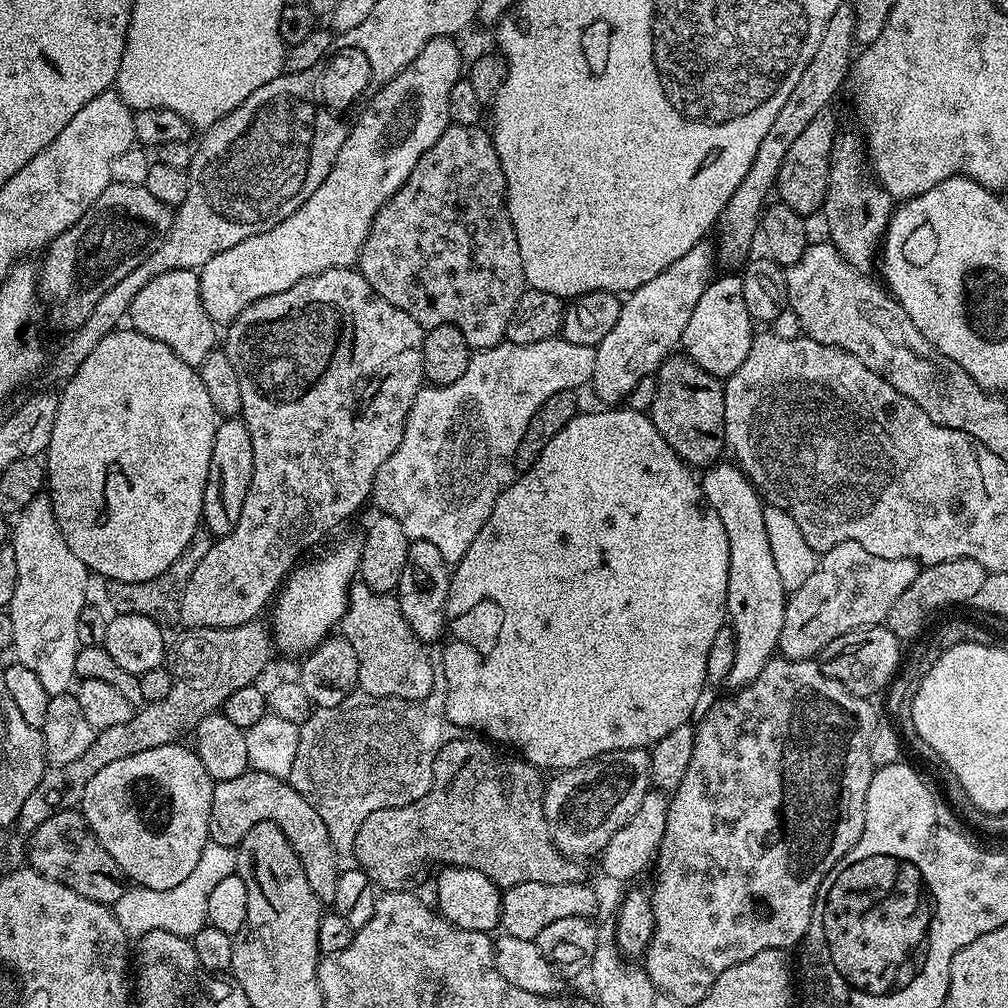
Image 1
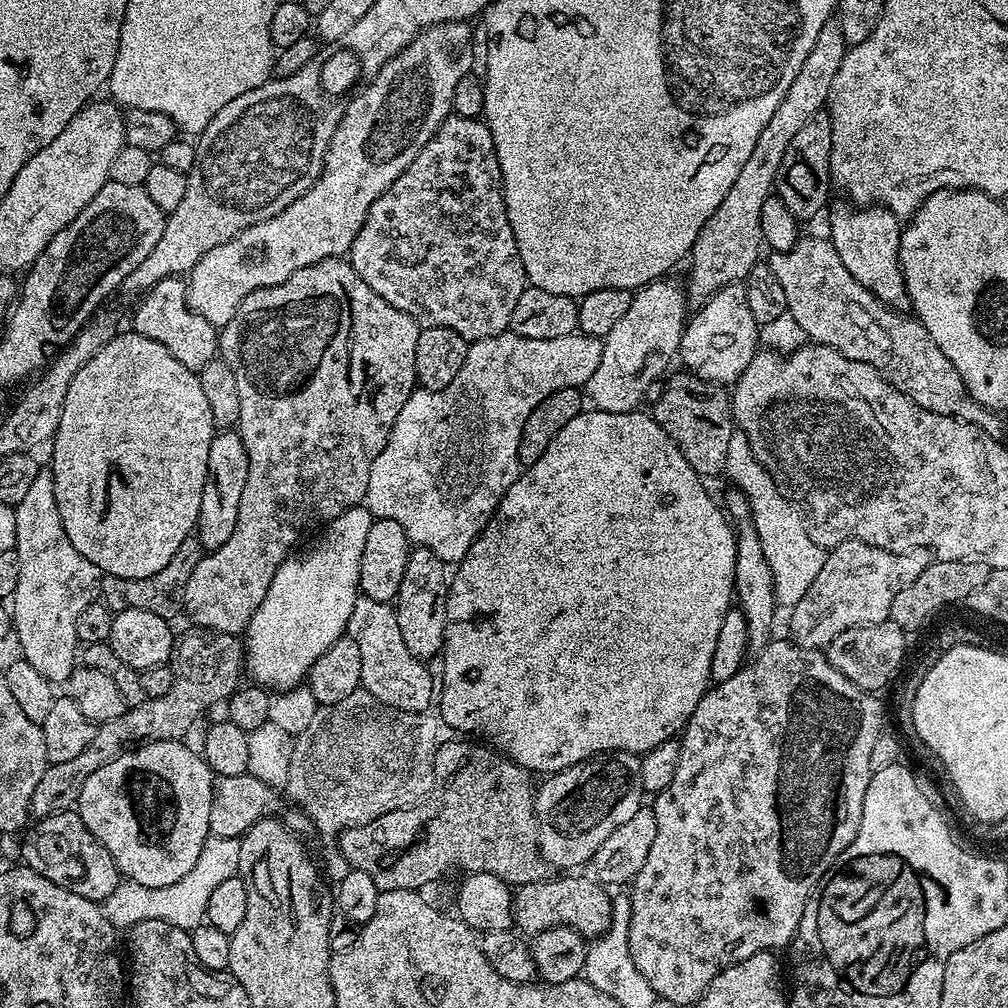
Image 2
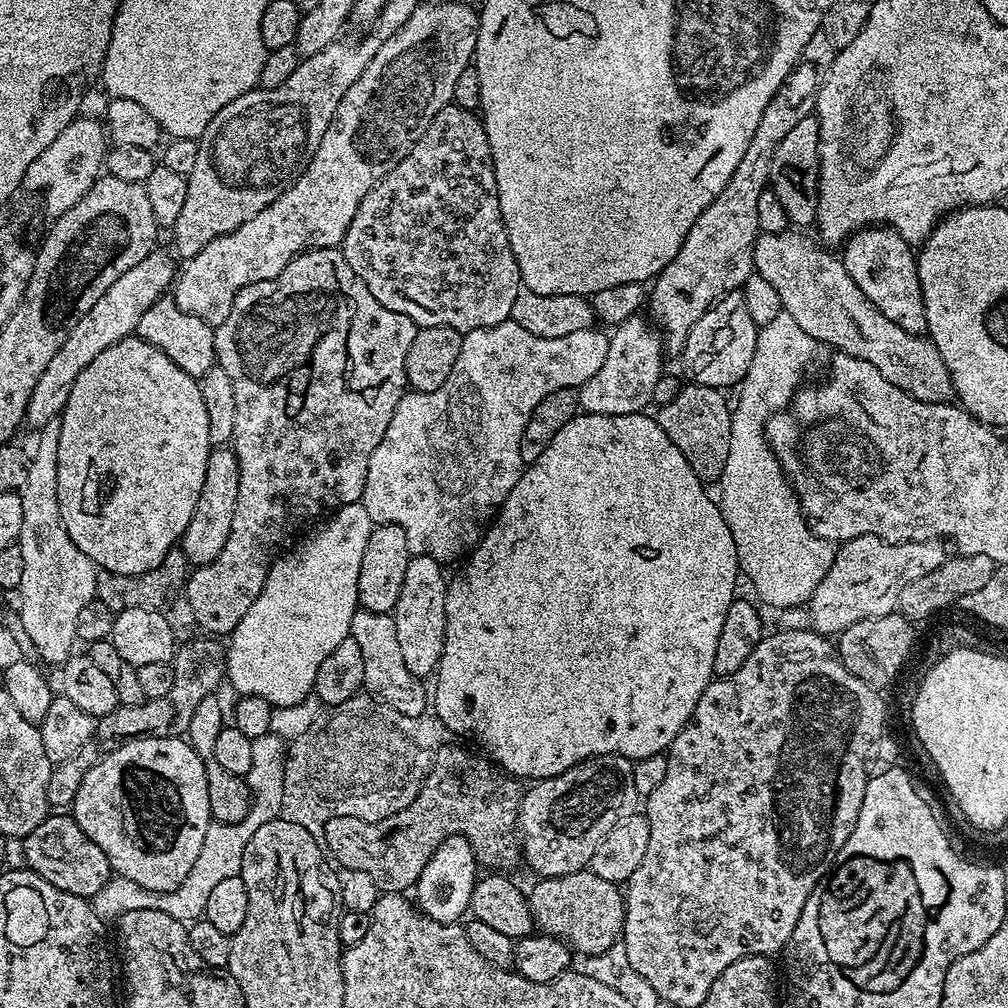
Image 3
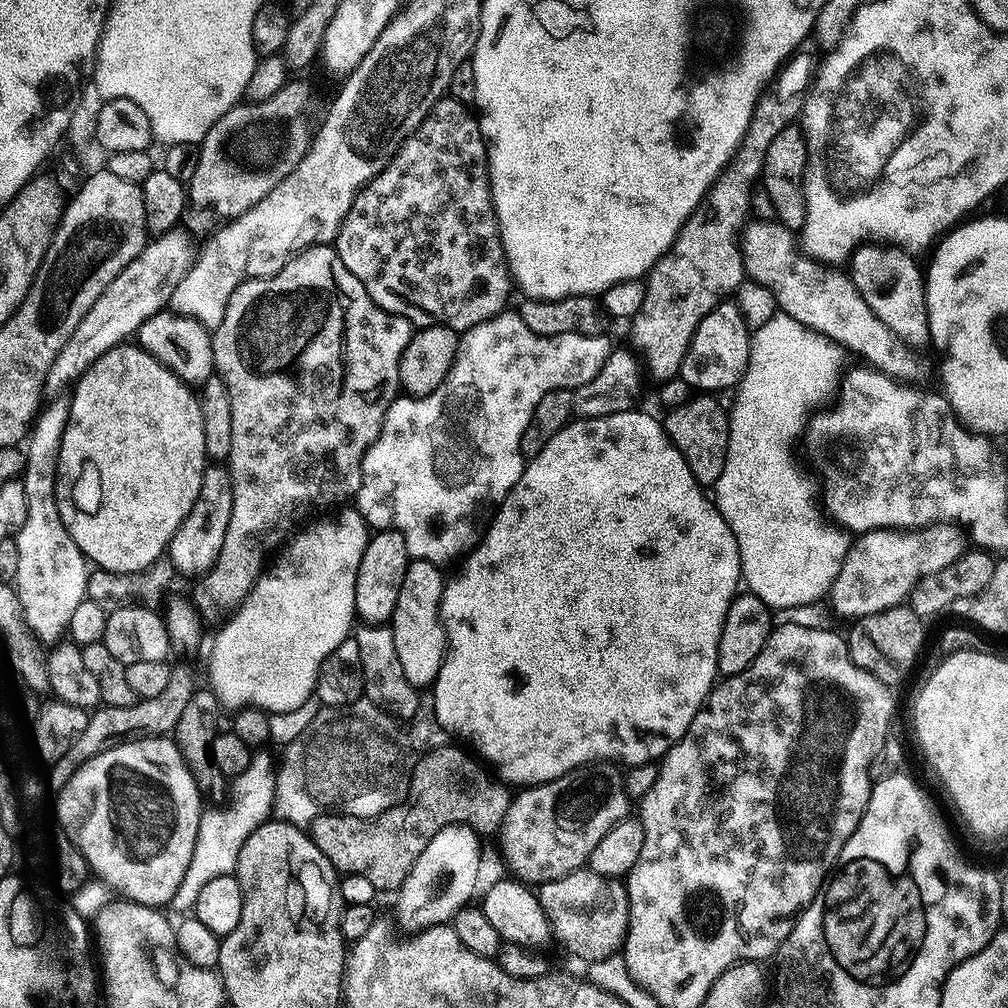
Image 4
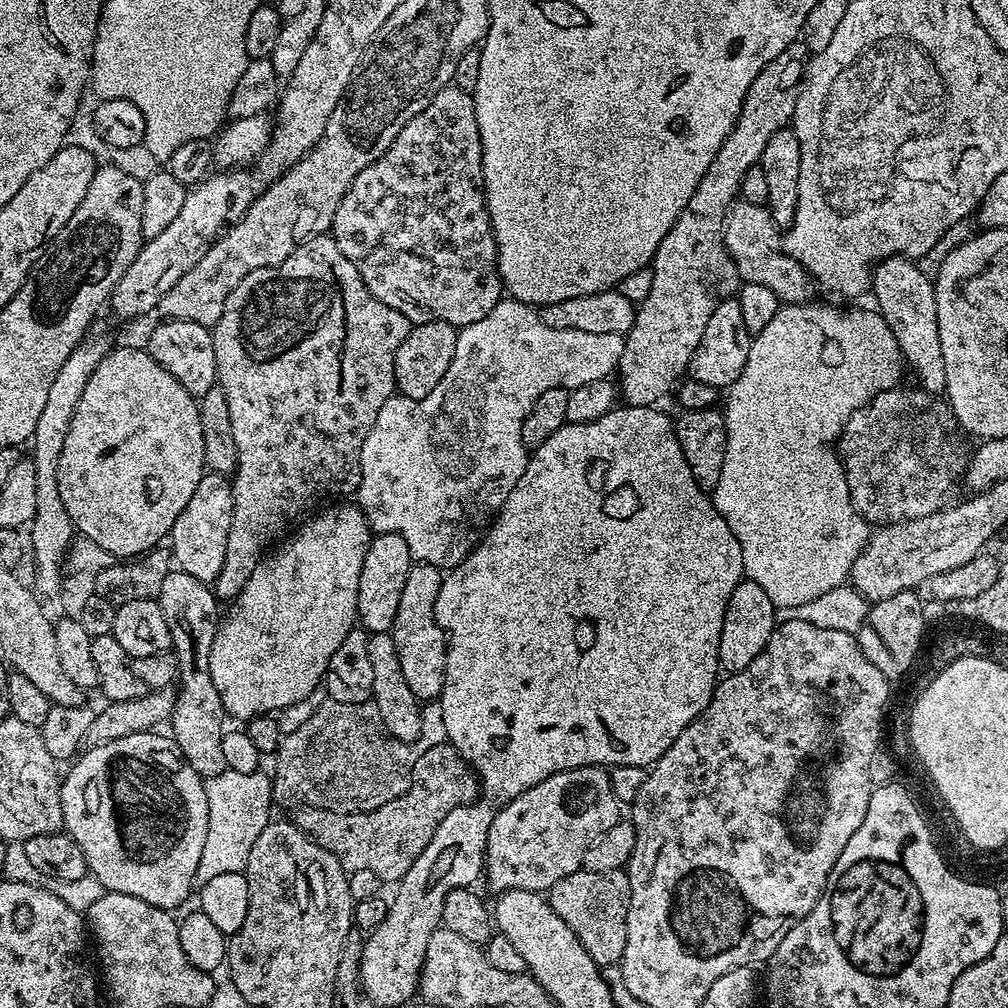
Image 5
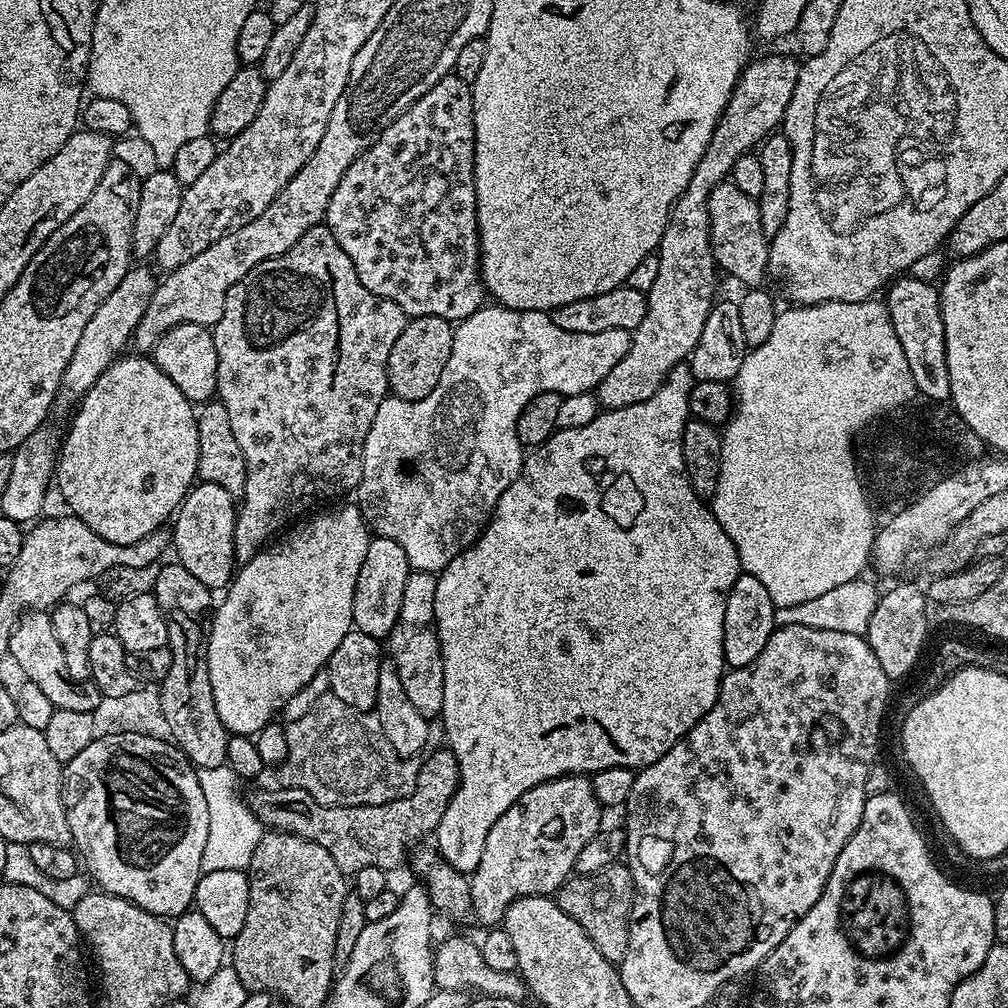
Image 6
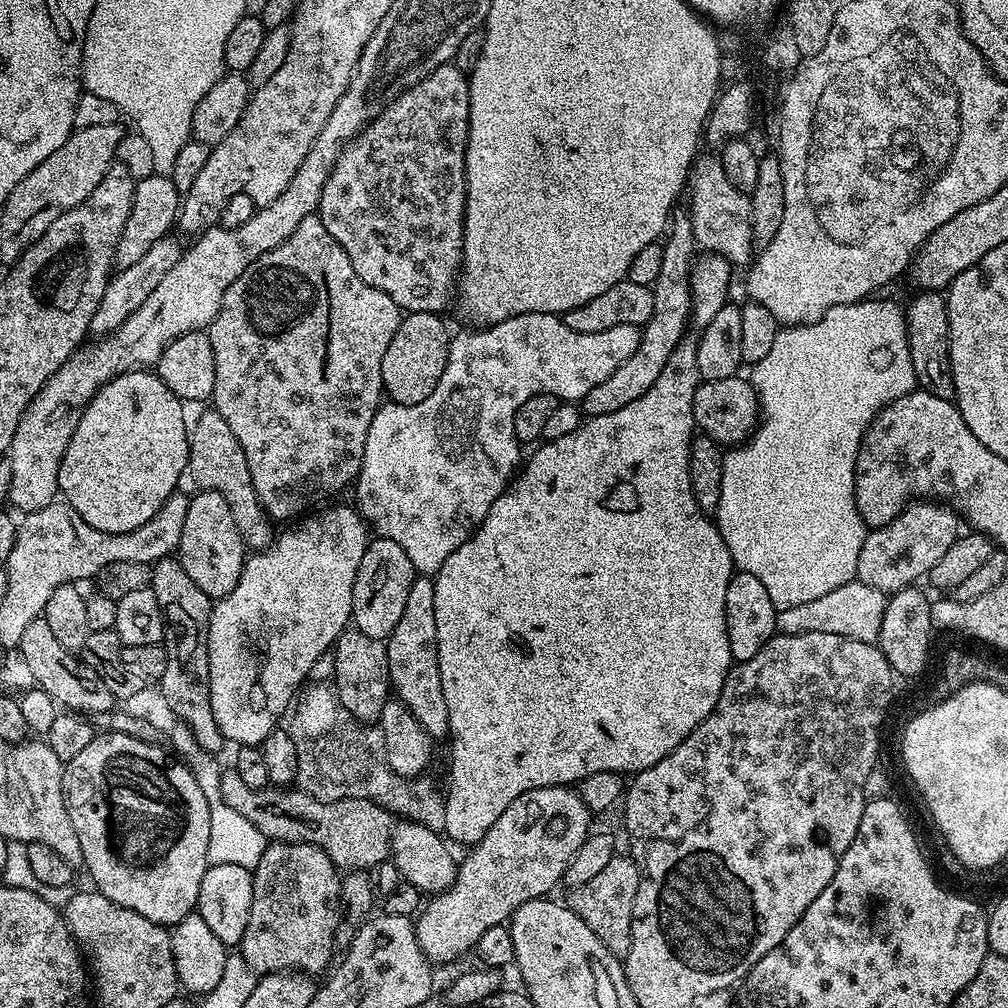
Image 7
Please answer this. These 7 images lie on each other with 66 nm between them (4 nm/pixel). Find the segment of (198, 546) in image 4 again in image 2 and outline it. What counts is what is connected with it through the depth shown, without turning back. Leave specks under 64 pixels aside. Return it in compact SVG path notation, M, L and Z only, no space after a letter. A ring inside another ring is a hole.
M217 431L210 442L208 477L202 490L202 506L198 510L194 533L201 549L217 548L230 539L230 533L238 522L238 505L242 502L242 490L246 490L246 474L250 474L250 466L246 458L246 446L242 446L239 431Z

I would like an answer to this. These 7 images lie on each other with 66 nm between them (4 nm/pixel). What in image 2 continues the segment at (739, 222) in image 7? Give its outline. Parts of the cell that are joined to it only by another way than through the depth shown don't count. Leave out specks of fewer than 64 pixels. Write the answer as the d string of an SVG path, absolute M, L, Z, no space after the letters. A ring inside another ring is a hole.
M808 236L797 240L796 245L789 252L772 252L767 257L766 263L772 268L778 283L786 294L788 313L798 322L798 326L804 332L809 341L817 344L825 344L827 348L838 350L846 358L866 362L874 366L902 394L910 397L915 404L930 410L934 414L952 416L956 420L965 420L967 424L978 426L986 434L999 437L1000 420L995 411L983 408L973 396L966 390L966 382L958 374L954 362L934 346L934 338L925 330L919 320L908 314L901 314L895 308L883 304L880 299L866 286L862 286L842 266L842 258L838 258L838 250L834 250L831 239L820 236Z

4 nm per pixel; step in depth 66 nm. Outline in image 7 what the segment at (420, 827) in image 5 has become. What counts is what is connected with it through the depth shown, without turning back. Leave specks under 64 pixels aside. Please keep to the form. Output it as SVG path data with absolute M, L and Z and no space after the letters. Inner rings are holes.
M235 770L220 774L219 790L226 806L234 806L270 842L313 844L336 863L337 869L367 869L389 859L392 850L393 813L369 800L316 800L292 786L251 788Z

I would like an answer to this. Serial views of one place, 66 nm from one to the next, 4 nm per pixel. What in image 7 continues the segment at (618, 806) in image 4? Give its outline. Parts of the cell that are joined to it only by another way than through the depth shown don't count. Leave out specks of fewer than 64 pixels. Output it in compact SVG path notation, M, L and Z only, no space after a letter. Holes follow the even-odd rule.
M572 786L539 788L514 798L514 802L502 810L502 818L498 818L498 822L486 830L477 844L471 845L469 852L472 853L459 861L452 887L433 895L429 899L432 901L429 904L427 901L426 907L415 917L416 941L429 961L439 965L447 960L456 960L467 952L469 955L475 949L478 938L482 938L482 933L490 930L490 926L511 921L518 906L547 897L551 893L548 891L563 881L564 872L570 866L574 854L590 835L592 820L593 813L588 811L579 791Z

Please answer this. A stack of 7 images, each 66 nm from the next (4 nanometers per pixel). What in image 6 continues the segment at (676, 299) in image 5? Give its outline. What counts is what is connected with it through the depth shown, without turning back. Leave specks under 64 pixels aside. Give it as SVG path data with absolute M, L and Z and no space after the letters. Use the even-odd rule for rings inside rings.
M758 56L749 59L740 73L740 81L730 94L730 102L726 102L726 110L718 126L714 126L714 134L710 138L710 146L706 146L706 154L702 154L686 190L670 210L666 230L660 239L659 248L654 253L658 258L658 278L646 294L646 318L642 318L642 322L638 322L638 326L632 329L630 350L626 350L622 362L618 362L618 366L614 366L614 370L610 370L610 374L606 374L606 378L602 378L602 382L594 390L601 409L634 406L638 402L646 402L646 398L654 398L670 370L685 363L698 346L698 338L702 338L702 326L706 326L706 318L717 299L716 276L718 277L710 238L708 199L714 186L725 183L731 177L732 167L734 162L738 162L738 158L749 155L753 149L764 143L767 136L773 135L783 125L786 106L790 106L790 94L794 94L794 82L798 82L800 73L801 61L795 60L792 56Z

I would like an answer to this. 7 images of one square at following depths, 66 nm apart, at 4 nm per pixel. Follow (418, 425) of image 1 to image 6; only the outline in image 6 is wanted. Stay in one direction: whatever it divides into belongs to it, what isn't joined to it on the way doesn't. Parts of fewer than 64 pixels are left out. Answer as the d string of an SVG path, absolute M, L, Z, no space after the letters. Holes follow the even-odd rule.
M492 302L459 321L454 328L450 362L438 378L438 386L421 400L400 400L389 395L378 406L370 434L366 434L362 482L354 493L355 503L376 536L385 536L406 550L409 569L439 574L458 554L476 541L488 521L498 498L518 478L525 453L516 452L516 419L522 406L543 392L573 396L592 392L622 362L630 350L632 333L601 330L599 334L570 334L554 326L548 312L502 308Z

